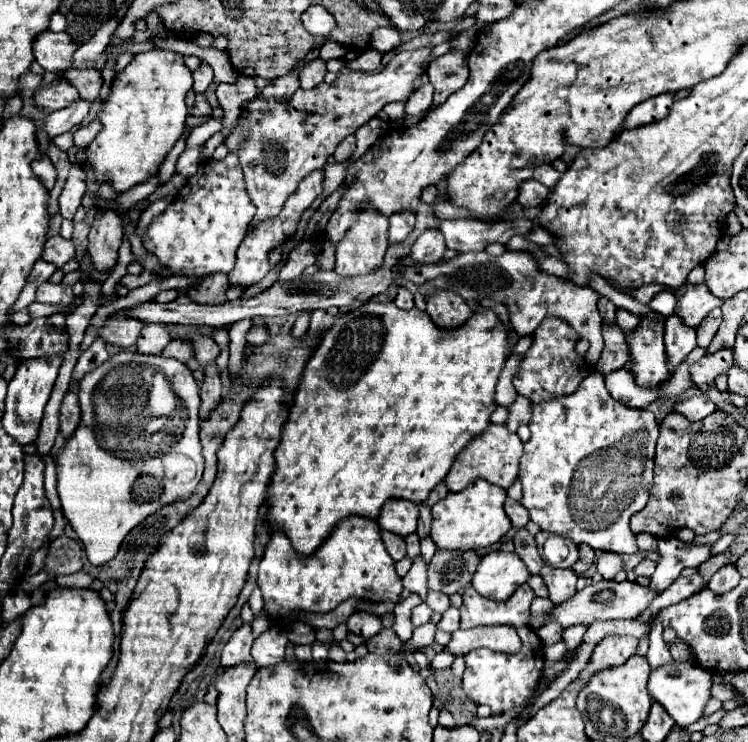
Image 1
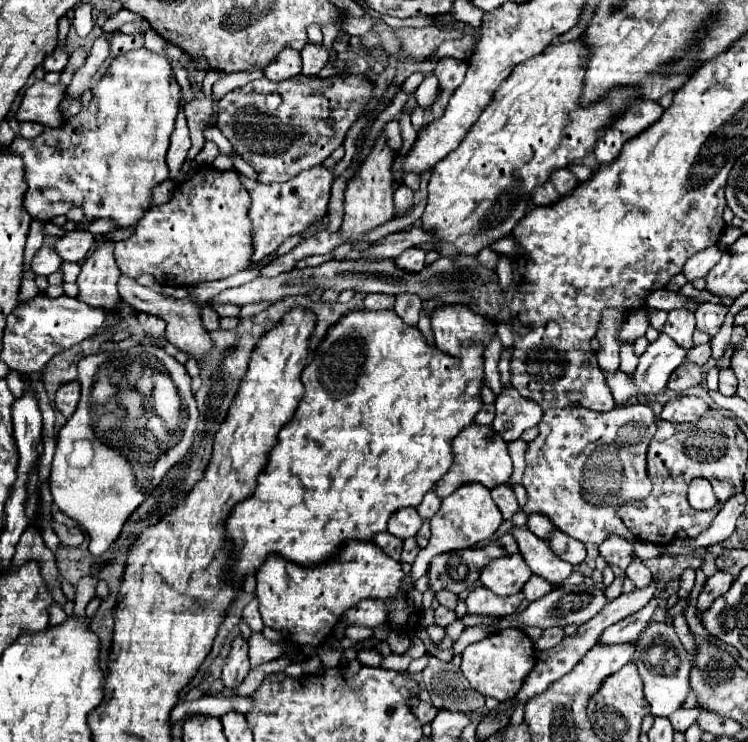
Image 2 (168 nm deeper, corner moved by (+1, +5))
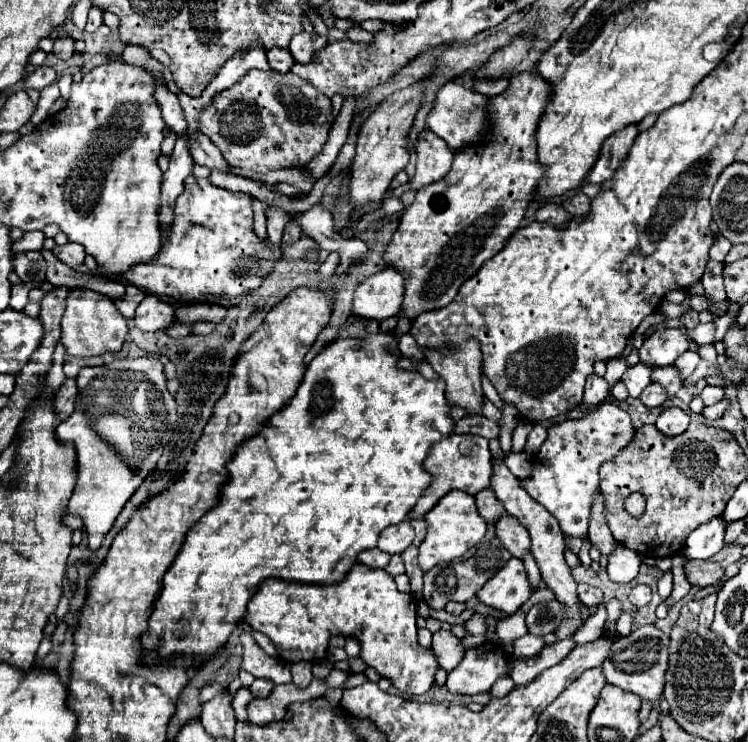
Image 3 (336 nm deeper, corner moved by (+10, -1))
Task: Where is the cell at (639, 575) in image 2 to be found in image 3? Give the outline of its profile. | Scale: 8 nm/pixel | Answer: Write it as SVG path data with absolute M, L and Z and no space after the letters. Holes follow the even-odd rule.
M638 584L638 586L632 588L632 592L630 592L630 602L632 602L634 606L646 606L650 600L652 600L650 586L646 586L646 584Z

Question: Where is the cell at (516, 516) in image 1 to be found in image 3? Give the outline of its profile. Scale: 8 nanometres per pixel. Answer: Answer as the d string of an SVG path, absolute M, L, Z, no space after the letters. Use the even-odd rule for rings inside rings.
M488 488L488 490L482 490L476 494L476 506L478 506L478 512L480 516L488 522L488 524L494 524L498 518L502 518L502 514L506 512L502 502L496 498L496 494Z

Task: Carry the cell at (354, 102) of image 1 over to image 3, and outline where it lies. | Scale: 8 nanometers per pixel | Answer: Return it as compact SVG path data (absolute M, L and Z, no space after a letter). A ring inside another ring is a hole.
M252 70L238 84L216 94L214 102L202 112L202 118L198 118L198 122L202 122L202 132L220 148L230 166L266 174L280 168L304 168L322 152L332 124L332 104L330 98L314 92L314 86L310 82L298 78L292 72L268 74L262 70Z

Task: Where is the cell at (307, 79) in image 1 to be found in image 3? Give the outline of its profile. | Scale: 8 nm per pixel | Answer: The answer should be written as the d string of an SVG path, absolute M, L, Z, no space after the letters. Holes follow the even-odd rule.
M300 32L300 34L296 34L296 36L292 38L288 50L290 50L290 54L294 56L294 60L296 60L298 64L308 64L308 62L314 58L314 54L316 54L318 50L322 50L326 44L328 44L326 36Z

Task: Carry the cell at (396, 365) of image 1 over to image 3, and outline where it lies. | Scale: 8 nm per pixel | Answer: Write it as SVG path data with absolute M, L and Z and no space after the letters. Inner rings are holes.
M378 332L368 334L366 338L336 338L330 342L306 368L304 380L300 382L294 398L290 404L286 404L278 414L270 418L266 424L266 430L258 432L254 438L246 440L234 454L234 458L228 462L230 466L230 482L226 484L226 490L222 490L222 502L206 514L206 518L198 520L198 526L190 530L186 536L186 542L182 550L178 552L178 558L174 560L174 566L164 576L164 586L158 602L154 604L154 612L150 616L150 630L144 634L144 646L146 650L156 650L160 656L172 656L172 654L190 654L196 656L196 660L204 662L210 656L214 656L230 638L236 624L242 620L246 612L246 604L250 596L256 592L256 584L260 584L264 578L286 578L288 582L304 582L304 584L334 584L340 582L346 572L356 562L356 556L362 550L374 548L380 532L390 526L406 520L422 492L430 486L432 476L424 468L424 460L428 456L428 450L434 442L444 440L454 430L454 420L450 416L450 402L444 394L444 380L434 378L426 380L416 370L402 370L396 366L396 362L402 358L396 338L392 332Z

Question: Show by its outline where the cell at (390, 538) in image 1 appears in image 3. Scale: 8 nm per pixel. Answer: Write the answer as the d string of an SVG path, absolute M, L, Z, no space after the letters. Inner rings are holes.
M372 548L372 550L364 550L358 554L358 562L366 564L366 566L372 566L372 568L384 568L388 562L390 562L390 554L378 550L378 548Z

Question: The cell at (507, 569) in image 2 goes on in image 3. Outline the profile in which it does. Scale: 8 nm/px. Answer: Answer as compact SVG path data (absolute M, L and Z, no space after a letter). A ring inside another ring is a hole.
M510 558L506 566L490 578L478 592L480 602L492 606L504 614L514 614L532 594L526 580L524 562L520 558Z

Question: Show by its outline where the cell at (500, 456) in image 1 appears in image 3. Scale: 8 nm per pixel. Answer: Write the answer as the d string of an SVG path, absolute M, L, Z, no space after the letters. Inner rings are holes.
M450 434L448 438L434 444L428 452L424 468L432 474L432 484L424 490L414 510L410 512L412 518L424 518L432 510L432 506L438 504L438 500L454 488L474 496L480 490L490 488L492 484L492 454L488 450L488 440L474 434Z

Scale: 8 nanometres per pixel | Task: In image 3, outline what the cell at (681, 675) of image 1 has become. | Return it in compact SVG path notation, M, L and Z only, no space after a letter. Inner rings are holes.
M654 624L636 628L632 634L618 638L616 644L612 646L610 656L602 664L606 680L610 684L620 686L622 690L634 692L636 696L640 696L642 700L648 700L650 704L656 704L662 698L662 692L666 686L668 646L670 646L670 638Z

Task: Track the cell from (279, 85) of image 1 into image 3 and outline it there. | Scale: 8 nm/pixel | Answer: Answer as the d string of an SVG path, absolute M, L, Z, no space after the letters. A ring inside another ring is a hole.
M272 48L268 52L268 62L270 62L272 70L276 70L276 72L290 72L290 68L294 66L292 54L284 48Z

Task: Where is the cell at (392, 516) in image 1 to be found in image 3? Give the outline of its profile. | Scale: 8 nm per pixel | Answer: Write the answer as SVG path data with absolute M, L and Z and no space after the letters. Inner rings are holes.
M404 520L382 530L378 538L378 548L388 554L402 554L412 544L412 540L414 540L414 530L410 522Z

